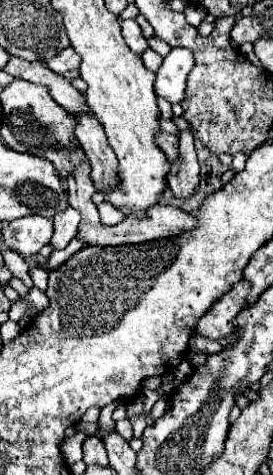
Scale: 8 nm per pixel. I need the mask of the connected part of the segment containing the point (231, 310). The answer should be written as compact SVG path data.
M242 280L242 284L234 284L234 288L230 288L230 292L222 296L222 300L216 300L210 312L206 312L202 320L198 320L198 328L194 328L194 334L200 334L210 340L226 338L234 330L234 318L244 308L242 304L248 292L250 284L246 280Z

